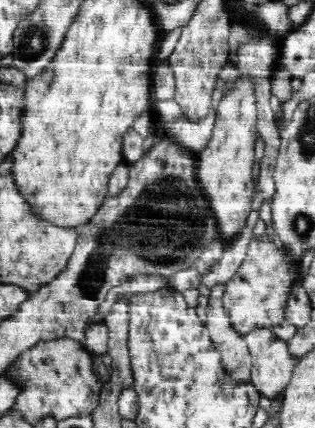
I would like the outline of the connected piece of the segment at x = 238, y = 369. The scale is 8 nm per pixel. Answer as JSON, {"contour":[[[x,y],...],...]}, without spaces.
{"contour":[[[211,296],[206,307],[206,325],[211,331],[216,348],[222,354],[223,364],[239,380],[250,380],[252,354],[245,334],[238,331],[225,308],[222,297]]]}

